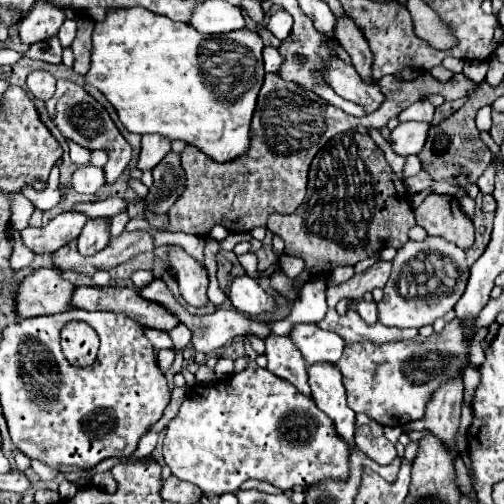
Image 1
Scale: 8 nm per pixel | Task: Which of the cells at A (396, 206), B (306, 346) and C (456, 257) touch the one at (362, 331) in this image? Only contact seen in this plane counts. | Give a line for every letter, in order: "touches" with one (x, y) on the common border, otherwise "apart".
A: apart
B: touches (331, 331)
C: touches (396, 327)

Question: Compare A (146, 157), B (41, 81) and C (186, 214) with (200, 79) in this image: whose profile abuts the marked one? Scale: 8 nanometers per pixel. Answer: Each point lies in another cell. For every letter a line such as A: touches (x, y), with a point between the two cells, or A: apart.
A: touches (158, 134)
B: apart
C: touches (249, 133)

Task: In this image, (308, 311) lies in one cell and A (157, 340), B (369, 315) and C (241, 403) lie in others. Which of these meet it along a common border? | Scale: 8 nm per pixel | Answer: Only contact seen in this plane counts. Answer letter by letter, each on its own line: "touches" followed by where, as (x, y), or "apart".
A: apart
B: apart
C: apart

